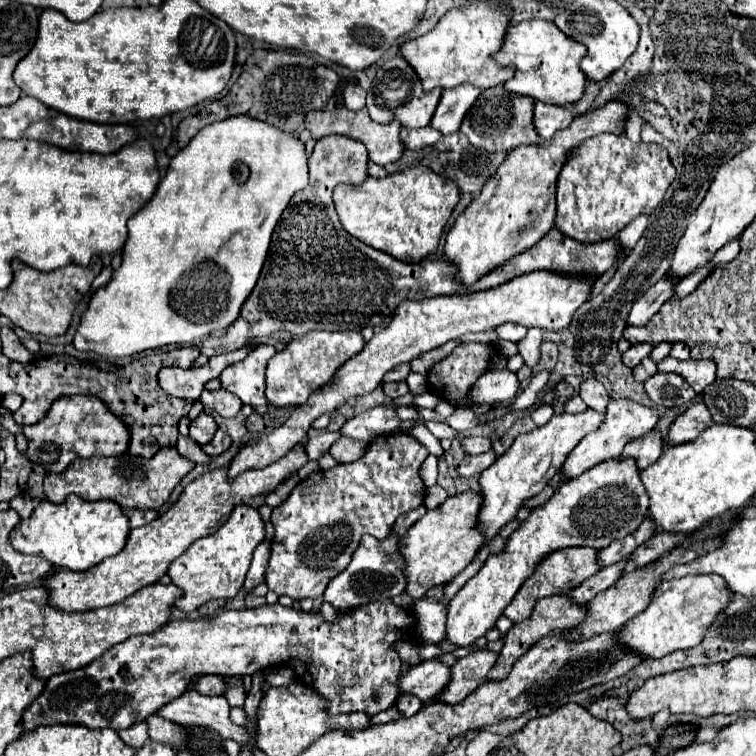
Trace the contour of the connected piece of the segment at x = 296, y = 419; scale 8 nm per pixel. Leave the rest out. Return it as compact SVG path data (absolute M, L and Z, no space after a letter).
M538 269L514 277L512 281L506 281L506 285L498 285L496 289L464 293L464 295L440 295L424 301L402 301L402 305L396 307L390 325L378 331L364 345L360 353L350 357L342 365L342 369L336 371L336 377L332 377L332 381L328 381L328 385L320 389L320 393L314 393L312 397L308 397L304 405L298 405L282 425L270 431L270 435L254 437L248 443L240 445L240 449L236 451L236 455L228 465L228 479L236 477L242 471L262 469L278 461L282 455L286 455L292 447L296 447L306 437L312 423L320 415L338 411L352 397L362 397L372 393L382 383L386 371L394 369L400 363L410 363L418 355L436 349L448 341L454 341L464 333L496 329L498 325L504 325L508 321L522 323L526 327L538 327L542 331L566 329L576 309L590 299L592 287L594 287L594 277L572 277L556 271Z

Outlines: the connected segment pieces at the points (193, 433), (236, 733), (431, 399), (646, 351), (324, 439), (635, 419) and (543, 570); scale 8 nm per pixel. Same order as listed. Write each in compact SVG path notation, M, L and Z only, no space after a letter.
M200 413L196 421L190 423L190 437L198 443L198 445L204 445L208 441L212 441L214 433L216 433L216 421L208 415L208 413Z
M192 681L192 689L188 689L178 699L164 705L158 715L184 725L184 727L208 727L218 731L224 739L234 739L238 745L248 743L250 735L244 727L238 727L228 717L228 701L224 697L208 697L194 689L196 681Z
M427 391L422 395L414 395L415 404L432 410L434 410L434 407L436 406L436 403L438 403L438 401L440 401L440 398L436 397L434 393L430 393L430 391Z
M636 343L632 345L626 353L624 353L624 365L626 367L636 367L644 357L648 357L652 351L652 345L650 343Z
M320 431L316 435L312 435L308 439L308 443L304 445L304 451L308 455L310 461L320 459L322 455L326 455L326 451L330 449L330 445L340 437L340 433L328 433L328 431Z
M618 399L618 401L610 401L608 403L608 409L606 409L606 421L600 425L598 431L594 433L588 433L576 447L574 451L566 457L564 465L560 467L560 475L566 477L566 479L572 479L572 477L578 477L582 475L586 469L590 469L592 465L598 465L606 459L614 459L614 457L620 457L624 445L636 437L640 437L642 433L648 433L656 427L656 423L660 421L660 415L650 409L650 407L644 407L644 405L638 405L634 401L628 401L628 399Z
M568 547L568 549L560 549L552 555L548 555L534 571L534 575L530 575L520 591L516 593L516 597L512 599L512 603L506 607L504 615L508 619L512 619L514 623L518 621L524 621L532 615L532 609L536 605L538 599L542 597L548 597L548 595L562 595L562 593L568 593L570 589L576 589L584 579L588 579L590 575L598 573L602 567L596 565L596 553L600 553L598 549L594 547Z

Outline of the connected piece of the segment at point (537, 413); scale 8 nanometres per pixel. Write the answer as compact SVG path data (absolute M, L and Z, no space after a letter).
M544 403L538 409L531 413L531 418L537 427L545 425L553 416L554 410L551 405Z

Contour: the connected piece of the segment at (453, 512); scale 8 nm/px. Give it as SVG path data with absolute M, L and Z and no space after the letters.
M464 491L448 497L440 507L426 511L410 531L400 539L400 551L406 559L406 591L416 599L426 595L434 585L450 583L464 567L474 559L478 549L484 545L480 529L476 529L476 513L480 511L480 493Z

